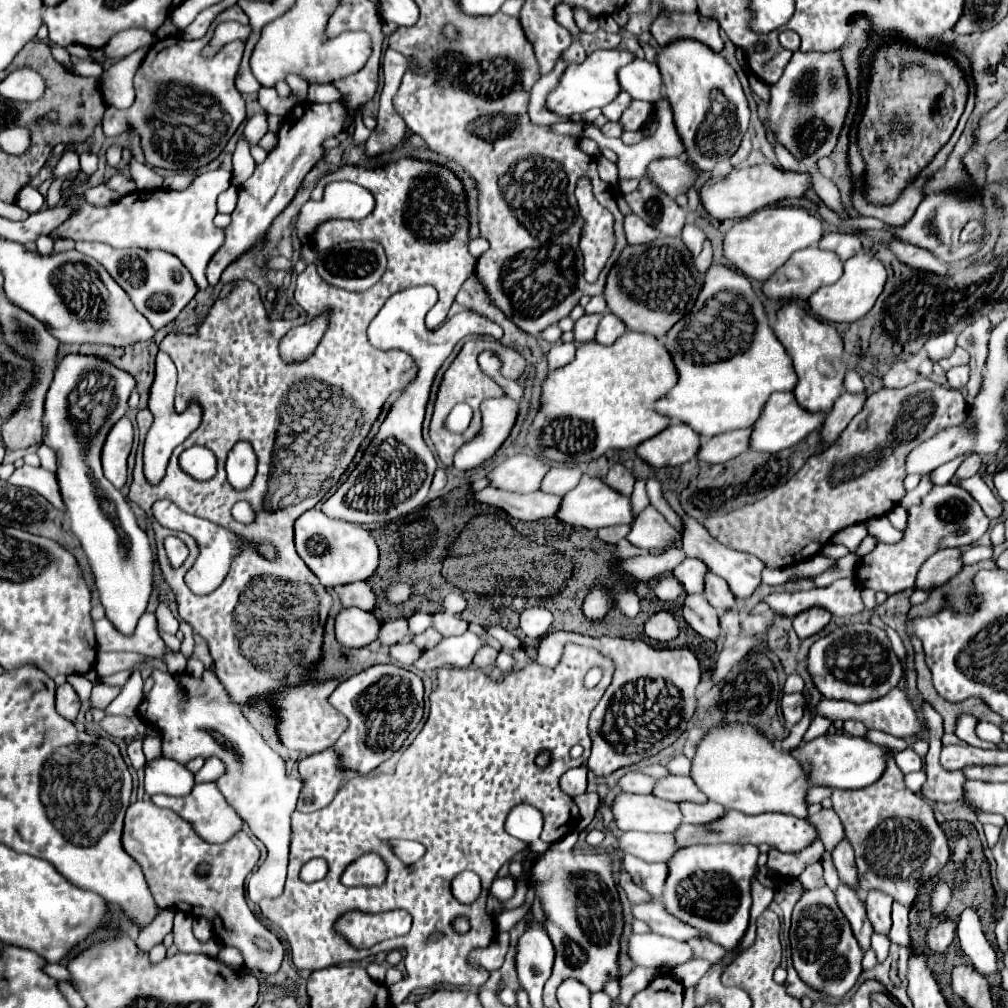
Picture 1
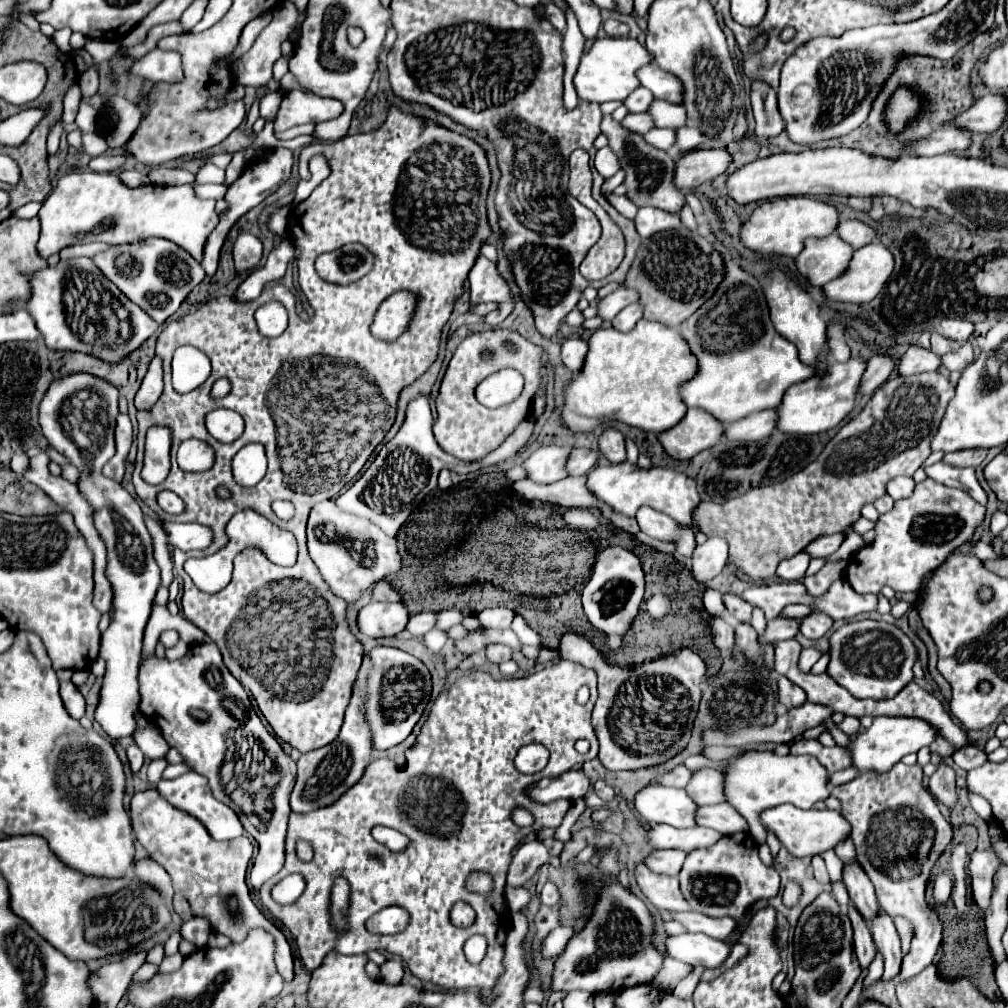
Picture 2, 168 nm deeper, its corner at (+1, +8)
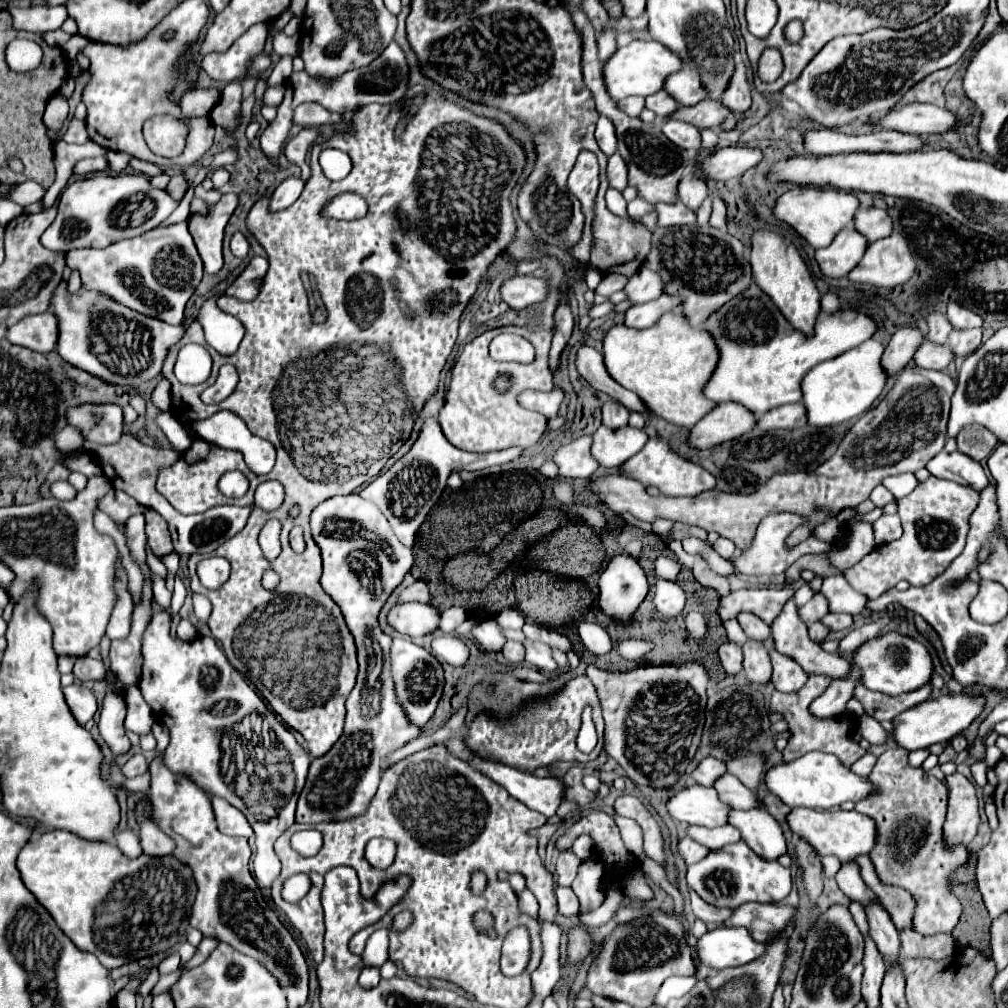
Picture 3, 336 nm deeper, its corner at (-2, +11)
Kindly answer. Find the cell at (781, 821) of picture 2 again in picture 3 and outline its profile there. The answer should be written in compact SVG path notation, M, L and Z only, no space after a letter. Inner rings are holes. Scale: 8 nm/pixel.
M791 809L787 825L793 835L807 841L817 855L835 855L841 861L853 861L857 855L867 855L875 847L875 821L857 811L817 811L817 809Z

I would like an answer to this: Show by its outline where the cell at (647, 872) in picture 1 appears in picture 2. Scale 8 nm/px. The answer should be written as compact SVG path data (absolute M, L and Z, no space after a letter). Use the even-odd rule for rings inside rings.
M656 850L646 858L646 866L658 874L678 874L682 870L684 850Z

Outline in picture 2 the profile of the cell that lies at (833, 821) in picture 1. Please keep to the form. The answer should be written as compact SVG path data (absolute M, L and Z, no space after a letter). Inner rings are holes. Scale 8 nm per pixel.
M842 842L842 846L838 846L838 850L834 850L836 856L844 862L844 864L850 864L850 862L856 862L856 852L854 852L854 844L852 842Z

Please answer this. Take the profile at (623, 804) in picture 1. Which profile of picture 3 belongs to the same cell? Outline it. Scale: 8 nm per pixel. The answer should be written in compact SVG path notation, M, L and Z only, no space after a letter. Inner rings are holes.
M691 785L675 791L667 799L667 813L689 825L721 827L727 823L729 807L717 799L717 793L709 787Z

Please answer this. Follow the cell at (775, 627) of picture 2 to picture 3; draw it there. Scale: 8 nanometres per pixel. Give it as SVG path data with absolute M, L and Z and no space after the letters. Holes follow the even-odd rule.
M817 593L807 605L799 607L797 613L799 613L799 617L805 625L809 625L813 621L819 621L827 613L827 599L821 593Z

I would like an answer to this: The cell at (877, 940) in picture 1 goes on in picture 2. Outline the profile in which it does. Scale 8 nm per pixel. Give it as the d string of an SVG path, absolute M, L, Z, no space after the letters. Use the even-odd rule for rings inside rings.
M876 954L876 960L872 962L872 966L870 966L866 978L862 980L862 992L864 992L866 988L870 988L872 984L876 984L876 982L880 980L880 976L882 976L882 956Z

